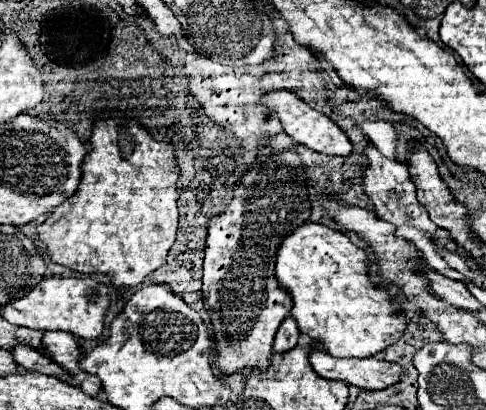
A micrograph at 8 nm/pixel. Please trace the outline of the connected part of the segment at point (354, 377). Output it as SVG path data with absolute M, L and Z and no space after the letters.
M314 348L310 352L310 364L322 378L334 378L348 382L364 390L382 390L400 380L402 368L392 362L376 358L334 358L328 352Z

